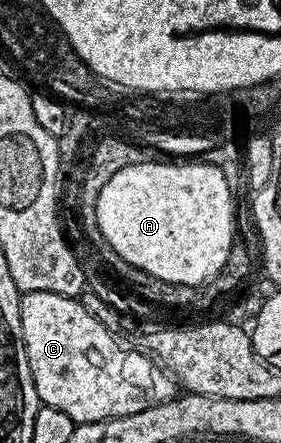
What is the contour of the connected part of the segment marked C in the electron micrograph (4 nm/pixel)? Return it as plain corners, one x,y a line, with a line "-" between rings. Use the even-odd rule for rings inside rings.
32,292
23,293
21,300
22,339
41,405
60,408
60,412
72,416
72,420
77,424
128,416
132,412
140,412
144,408
175,397
174,379
141,349
125,350
114,339
117,338
115,331
104,328
104,324
100,324
100,320
96,320
92,312
84,309
78,298
65,298
52,292

